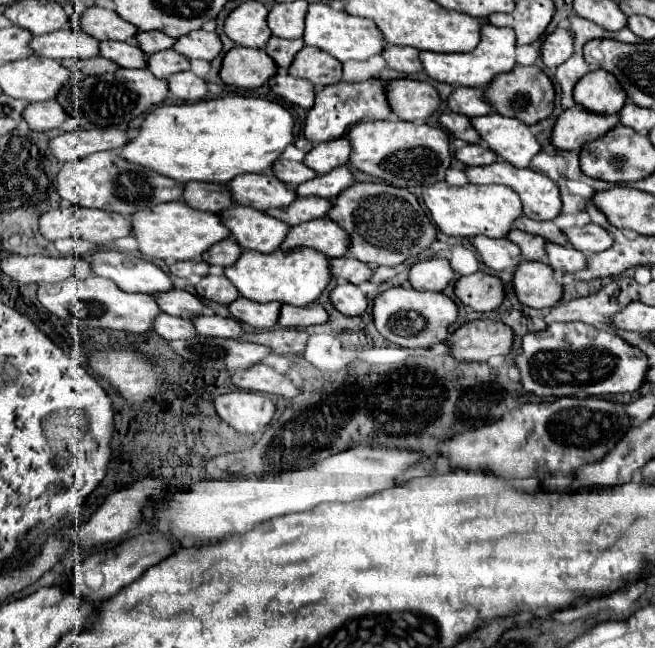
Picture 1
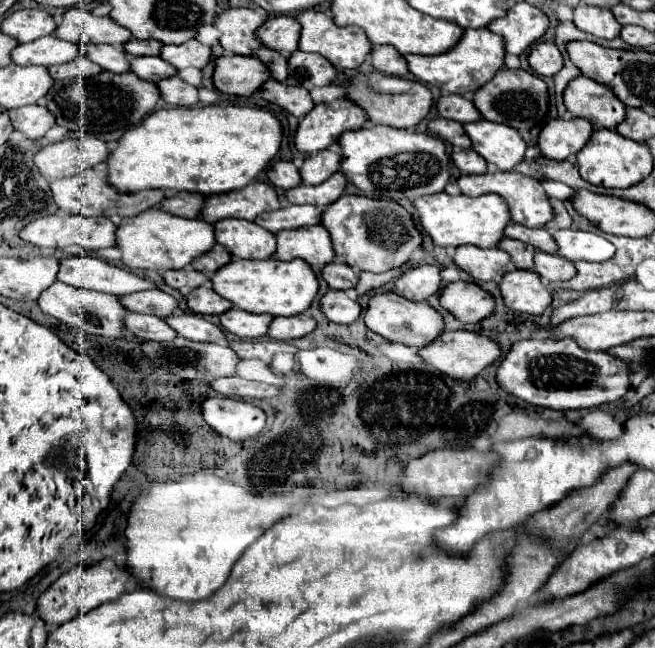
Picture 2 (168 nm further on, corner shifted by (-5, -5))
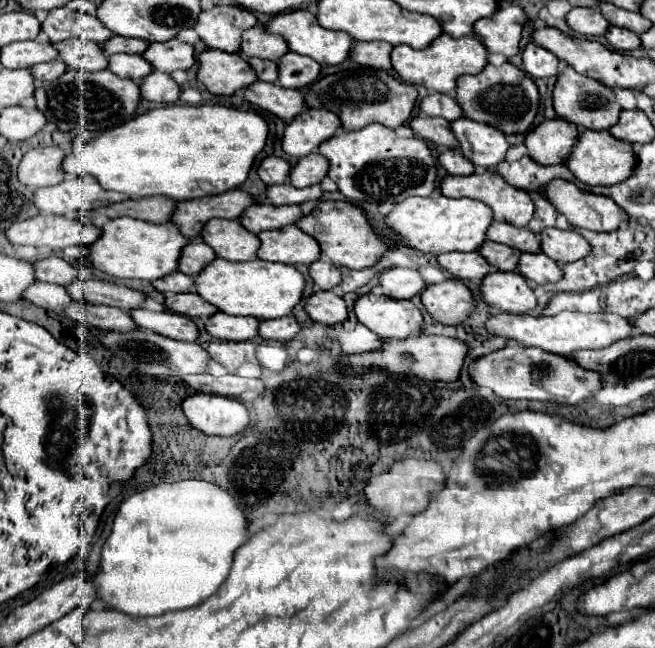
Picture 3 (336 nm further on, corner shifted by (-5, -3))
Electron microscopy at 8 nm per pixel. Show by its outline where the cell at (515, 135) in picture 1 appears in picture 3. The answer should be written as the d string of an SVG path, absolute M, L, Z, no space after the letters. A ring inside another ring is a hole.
M460 117L458 121L452 121L452 131L460 143L460 151L476 167L496 167L506 159L510 143L506 139L506 133L500 129L472 121L468 117Z

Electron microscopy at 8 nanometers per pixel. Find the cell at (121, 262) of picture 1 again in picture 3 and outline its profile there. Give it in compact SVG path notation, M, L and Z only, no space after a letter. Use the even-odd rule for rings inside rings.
M46 257L36 261L36 279L68 287L76 279L96 279L96 277L90 271L64 261L62 257Z

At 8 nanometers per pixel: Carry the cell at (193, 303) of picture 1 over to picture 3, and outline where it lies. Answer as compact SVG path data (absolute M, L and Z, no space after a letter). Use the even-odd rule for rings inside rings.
M74 281L68 287L68 293L86 303L96 303L96 305L110 305L110 307L120 307L124 311L130 309L140 309L142 303L148 299L146 293L138 289L130 289L124 285L116 285L110 281Z

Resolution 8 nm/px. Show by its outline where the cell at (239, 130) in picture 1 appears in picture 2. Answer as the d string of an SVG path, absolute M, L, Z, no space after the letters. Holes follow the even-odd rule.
M244 105L170 107L128 129L110 151L108 183L120 193L142 189L218 195L246 187L278 153L280 121L266 109Z

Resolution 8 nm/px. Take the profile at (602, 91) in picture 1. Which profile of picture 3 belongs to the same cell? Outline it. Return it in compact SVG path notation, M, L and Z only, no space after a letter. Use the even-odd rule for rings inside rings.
M566 67L558 75L558 81L554 85L554 109L556 109L558 117L562 117L578 127L594 129L594 131L610 129L618 121L618 115L622 111L612 89L608 91L604 85L600 85L600 81L584 77L580 73L576 73L572 67Z

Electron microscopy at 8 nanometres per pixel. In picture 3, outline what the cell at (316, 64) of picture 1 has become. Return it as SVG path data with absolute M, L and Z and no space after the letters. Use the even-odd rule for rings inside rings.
M288 51L280 59L278 69L280 69L278 83L282 87L288 87L288 89L304 89L304 87L312 85L320 77L322 65L318 61L314 61L312 57L306 57L306 55L298 55L294 51Z

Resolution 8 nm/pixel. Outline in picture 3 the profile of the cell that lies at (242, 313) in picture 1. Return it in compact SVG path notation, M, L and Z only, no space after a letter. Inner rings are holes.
M218 311L206 321L206 331L224 341L250 341L258 337L260 321L256 317L232 317Z

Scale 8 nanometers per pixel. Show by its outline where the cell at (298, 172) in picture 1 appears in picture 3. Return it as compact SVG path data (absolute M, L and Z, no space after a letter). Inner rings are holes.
M270 155L266 157L260 167L258 167L258 175L260 179L266 183L266 185L280 185L280 183L286 183L288 177L290 177L290 163L282 157L276 157L276 155Z

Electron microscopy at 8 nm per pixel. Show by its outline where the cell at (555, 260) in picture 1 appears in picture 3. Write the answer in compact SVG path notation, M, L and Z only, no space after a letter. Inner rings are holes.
M522 253L520 263L516 269L526 279L542 285L542 283L554 283L562 279L562 269L544 253Z

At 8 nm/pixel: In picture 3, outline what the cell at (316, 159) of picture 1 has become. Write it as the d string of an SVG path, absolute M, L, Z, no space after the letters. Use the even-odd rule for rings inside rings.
M310 153L292 167L290 181L296 187L308 187L314 183L322 183L328 169L330 169L330 163L326 161L326 157L322 157L322 153Z

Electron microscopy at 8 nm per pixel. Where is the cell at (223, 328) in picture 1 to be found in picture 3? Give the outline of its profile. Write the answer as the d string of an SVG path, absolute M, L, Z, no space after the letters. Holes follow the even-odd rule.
M134 309L130 311L132 319L142 329L152 329L154 333L160 333L164 337L180 339L180 341L198 341L200 333L198 327L192 323L190 317L176 315L172 311L146 311L146 309Z

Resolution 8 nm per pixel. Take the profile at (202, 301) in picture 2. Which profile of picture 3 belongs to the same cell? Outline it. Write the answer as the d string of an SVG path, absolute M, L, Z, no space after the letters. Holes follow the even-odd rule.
M166 293L166 307L174 313L188 315L188 317L202 317L202 319L218 311L212 303L204 301L198 293Z

